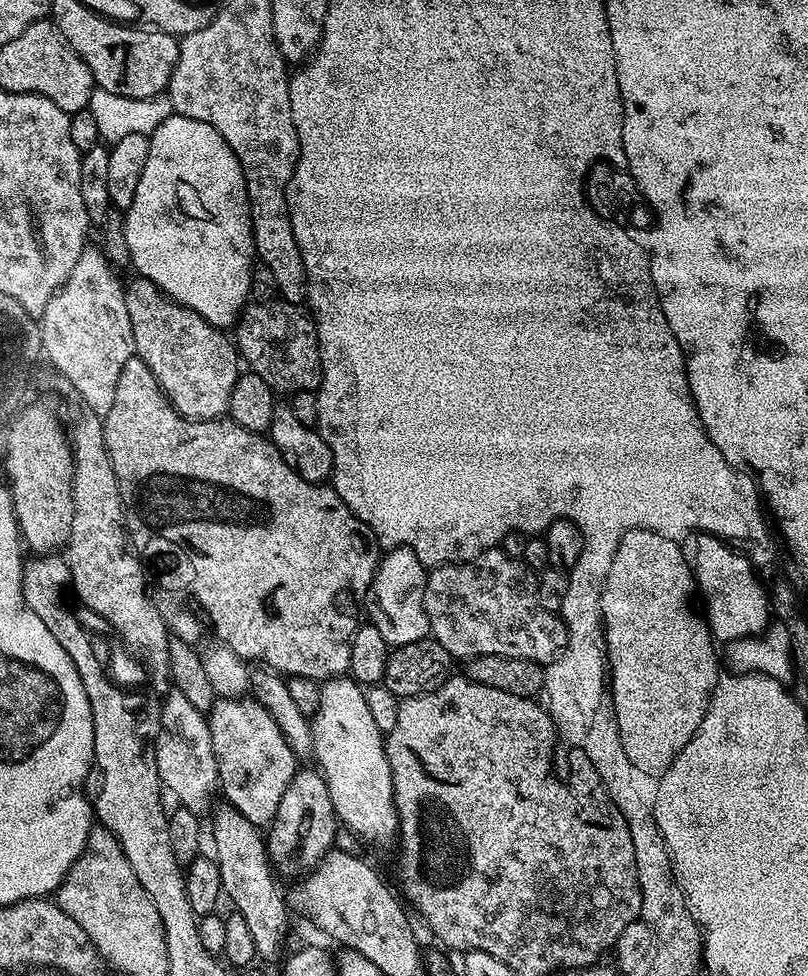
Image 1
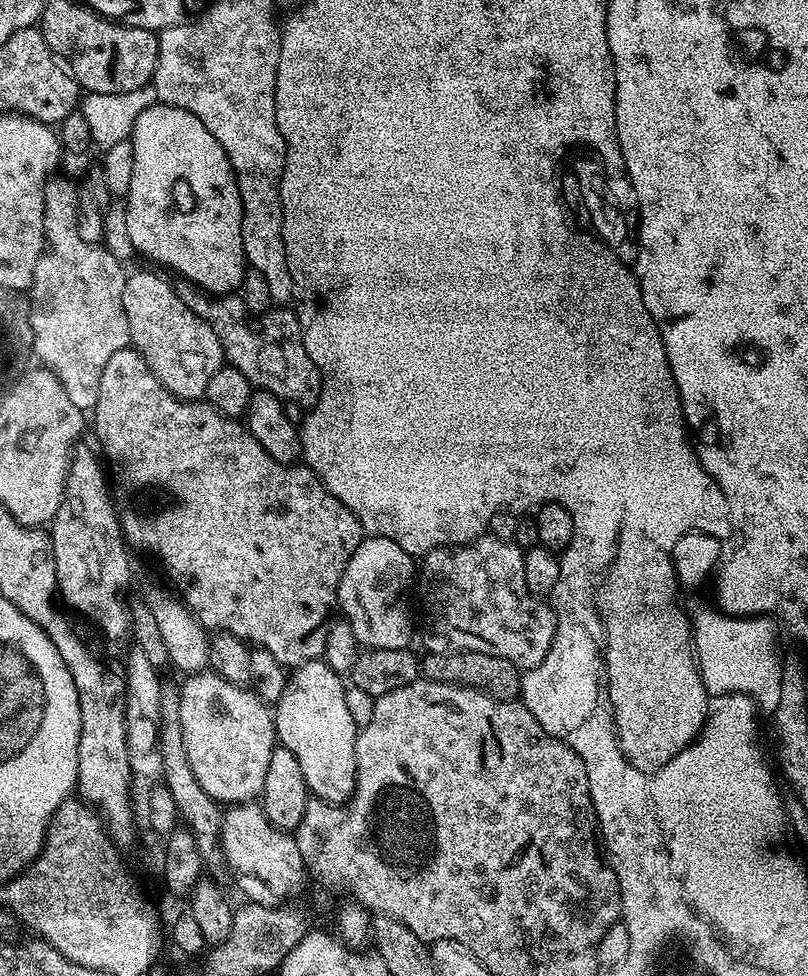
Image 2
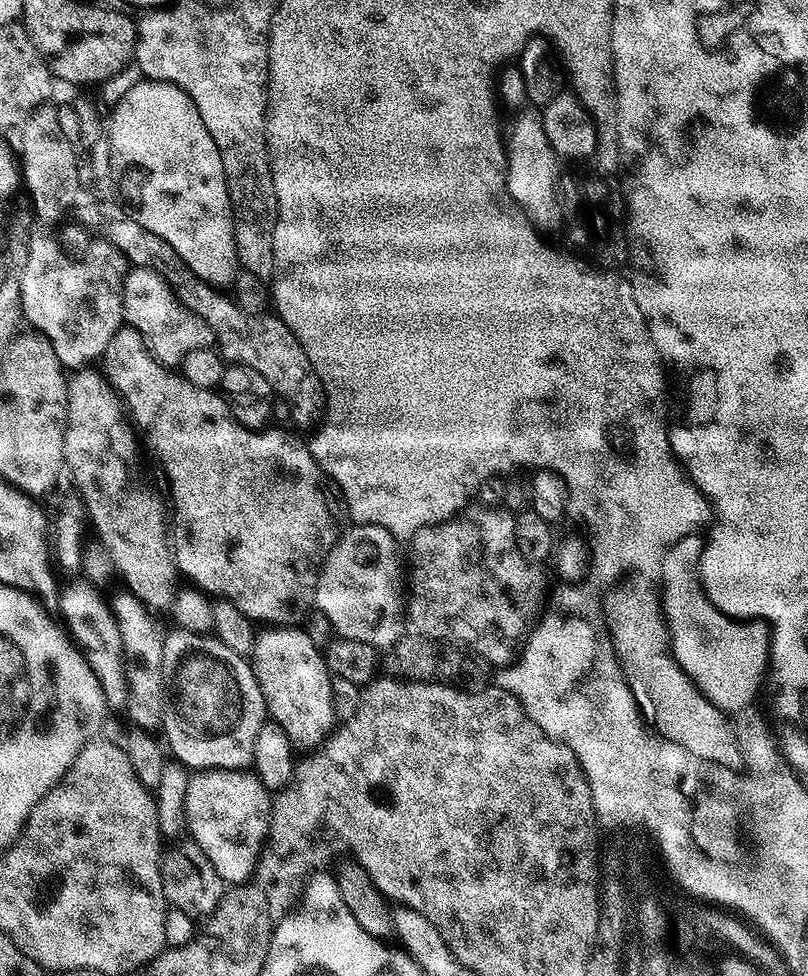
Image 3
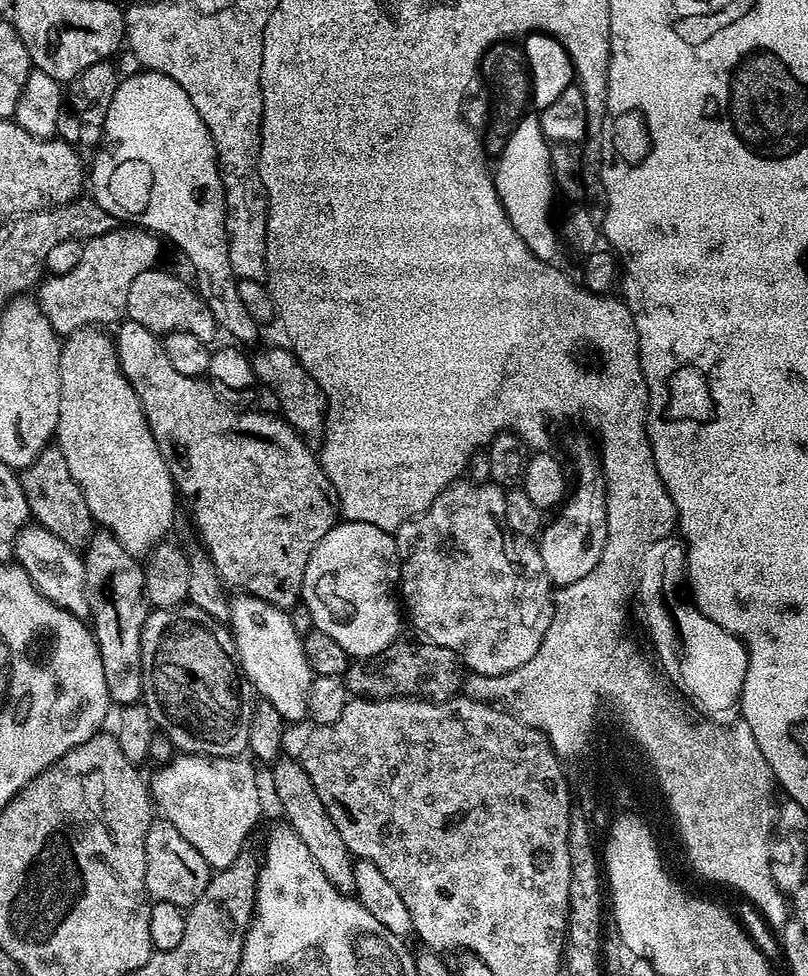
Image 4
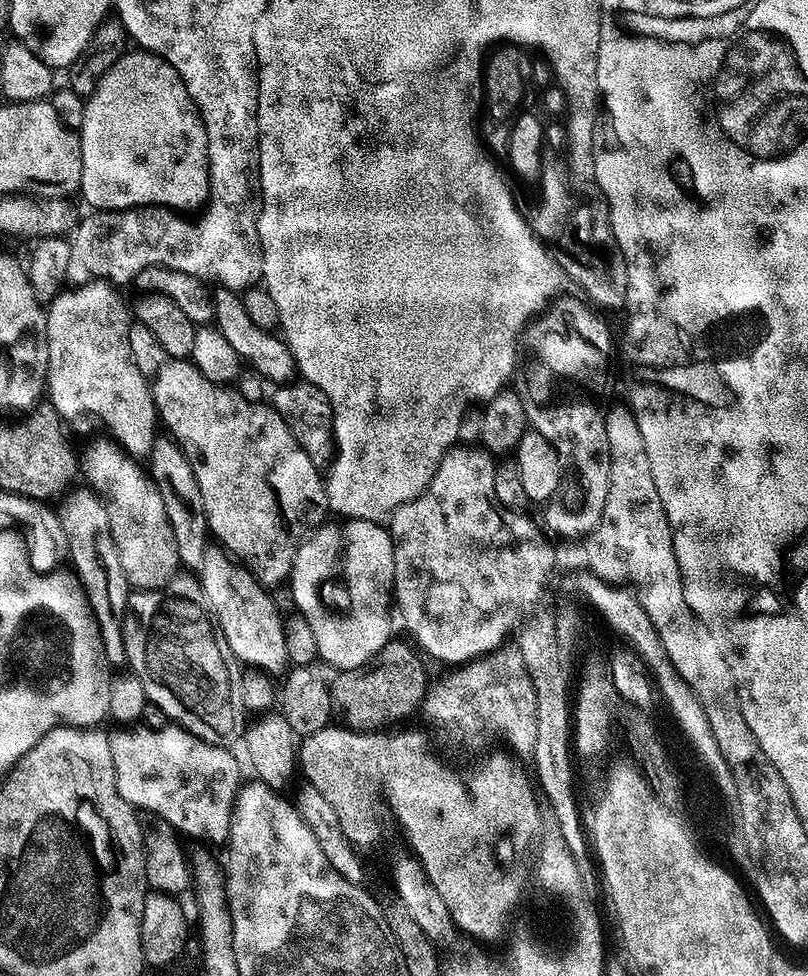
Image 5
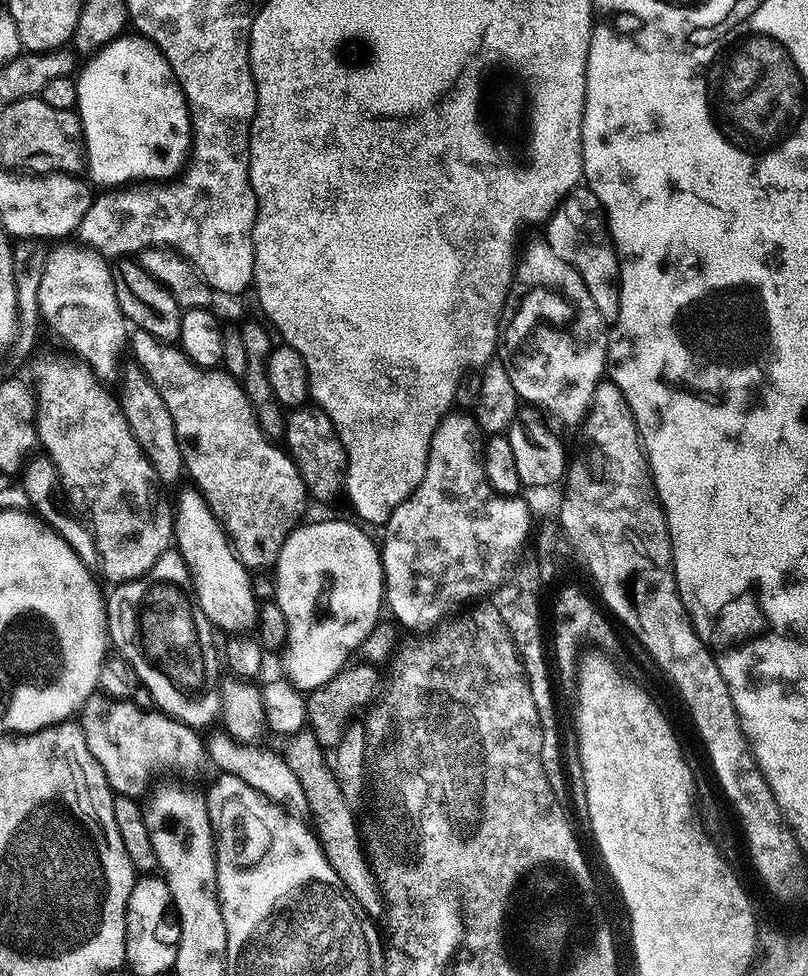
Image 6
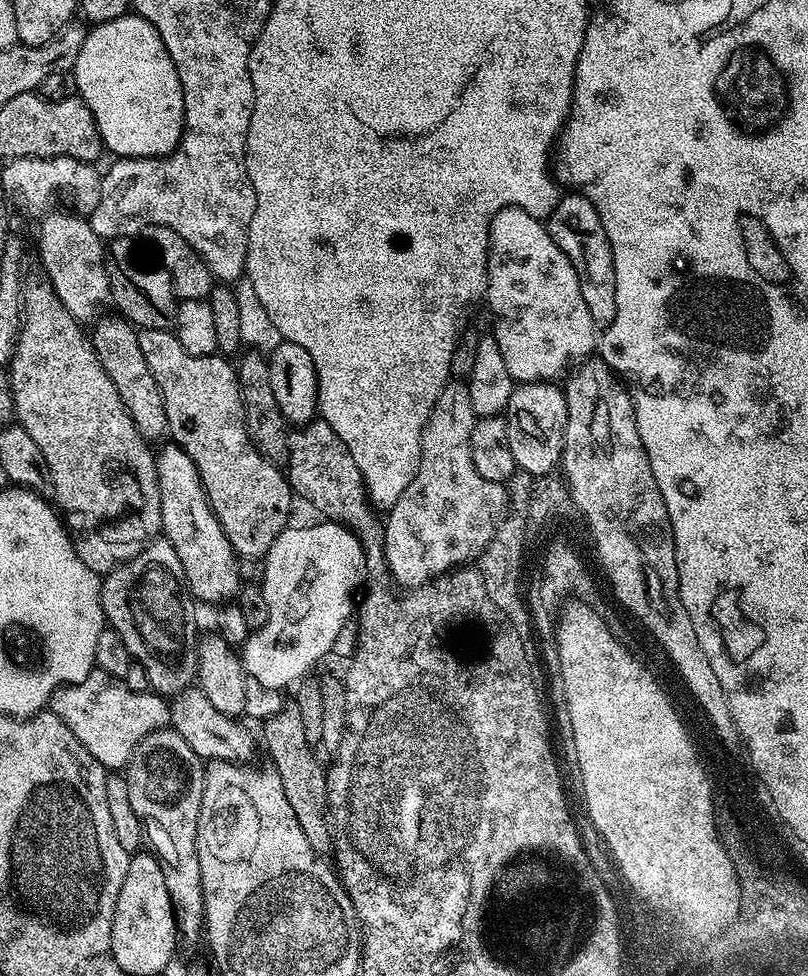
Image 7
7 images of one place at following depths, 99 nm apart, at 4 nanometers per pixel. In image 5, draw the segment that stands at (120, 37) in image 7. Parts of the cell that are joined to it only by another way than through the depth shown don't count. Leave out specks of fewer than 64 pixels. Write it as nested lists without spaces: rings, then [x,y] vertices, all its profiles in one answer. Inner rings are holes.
[[[128,50],[120,57],[120,60],[114,62],[113,66],[105,75],[98,81],[96,88],[93,90],[91,96],[84,100],[84,116],[78,127],[78,139],[80,141],[80,161],[82,162],[82,174],[80,175],[80,191],[81,197],[85,196],[88,199],[89,209],[92,210],[123,210],[125,208],[135,208],[137,206],[167,206],[172,210],[185,210],[184,208],[196,208],[208,203],[210,197],[208,194],[208,135],[204,129],[204,124],[200,120],[200,114],[192,105],[192,99],[188,97],[186,86],[180,83],[180,76],[173,70],[168,63],[160,56],[155,56],[153,52],[145,52],[143,50]]]

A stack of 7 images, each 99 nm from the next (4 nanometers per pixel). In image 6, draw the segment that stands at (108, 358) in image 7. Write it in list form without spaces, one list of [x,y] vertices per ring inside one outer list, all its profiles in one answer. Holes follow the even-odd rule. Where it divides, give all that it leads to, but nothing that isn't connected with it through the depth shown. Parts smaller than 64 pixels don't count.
[[[138,366],[125,369],[127,391],[120,396],[124,417],[150,466],[154,466],[156,476],[161,485],[176,484],[180,476],[185,475],[182,450],[178,446],[178,438],[174,430],[174,418],[170,418],[170,410],[166,410],[166,402],[162,402],[162,394],[148,381],[148,376]]]

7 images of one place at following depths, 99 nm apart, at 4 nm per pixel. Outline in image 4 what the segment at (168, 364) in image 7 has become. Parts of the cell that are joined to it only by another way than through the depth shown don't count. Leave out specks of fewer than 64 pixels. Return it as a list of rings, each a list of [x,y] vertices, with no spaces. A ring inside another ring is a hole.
[[[125,319],[116,330],[114,339],[122,374],[130,382],[130,386],[135,390],[138,399],[140,399],[146,422],[154,434],[156,445],[160,448],[160,452],[168,462],[168,468],[172,472],[172,479],[179,495],[183,499],[184,496],[188,499],[188,508],[192,511],[192,520],[196,523],[197,530],[200,531],[201,542],[204,543],[202,545],[203,551],[212,559],[212,565],[220,573],[221,580],[224,581],[225,585],[232,587],[233,584],[236,590],[239,590],[241,593],[257,596],[266,602],[270,602],[275,608],[292,610],[295,604],[299,605],[301,603],[300,591],[304,585],[304,567],[310,562],[310,554],[314,550],[314,546],[318,546],[318,542],[322,542],[322,538],[326,538],[329,530],[338,523],[338,504],[334,499],[332,483],[326,479],[317,453],[309,445],[305,444],[301,436],[280,416],[267,416],[267,414],[259,410],[239,412],[238,409],[231,408],[219,396],[221,393],[211,383],[195,376],[178,374],[178,370],[174,370],[174,366],[170,366],[170,358],[166,358],[161,337],[155,332],[146,330],[146,326],[138,326],[138,322]]]

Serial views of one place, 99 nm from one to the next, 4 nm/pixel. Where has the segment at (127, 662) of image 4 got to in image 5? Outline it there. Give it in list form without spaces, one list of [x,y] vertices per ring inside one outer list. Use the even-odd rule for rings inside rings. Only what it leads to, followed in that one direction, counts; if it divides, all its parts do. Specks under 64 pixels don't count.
[[[87,487],[84,488],[78,489],[71,499],[65,500],[60,525],[68,539],[70,564],[72,560],[73,566],[76,567],[75,579],[82,589],[82,594],[88,599],[92,614],[100,626],[103,659],[107,663],[109,660],[112,664],[123,665],[125,663],[124,638],[117,628],[128,610],[130,585],[122,570],[122,562],[118,558],[116,548],[112,545],[112,535],[108,529],[109,515],[96,499],[95,493]],[[115,628],[116,632],[112,632]]]

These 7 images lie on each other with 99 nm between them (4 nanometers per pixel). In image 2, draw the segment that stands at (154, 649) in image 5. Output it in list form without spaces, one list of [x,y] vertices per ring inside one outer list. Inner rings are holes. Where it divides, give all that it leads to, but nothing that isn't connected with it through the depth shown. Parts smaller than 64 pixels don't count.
[[[219,674],[213,675],[213,680],[206,675],[193,675],[182,695],[180,733],[190,770],[194,770],[194,778],[198,778],[198,786],[202,786],[204,793],[221,805],[235,806],[255,801],[263,793],[266,770],[270,767],[272,752],[278,746],[273,709],[251,687],[232,684]]]

